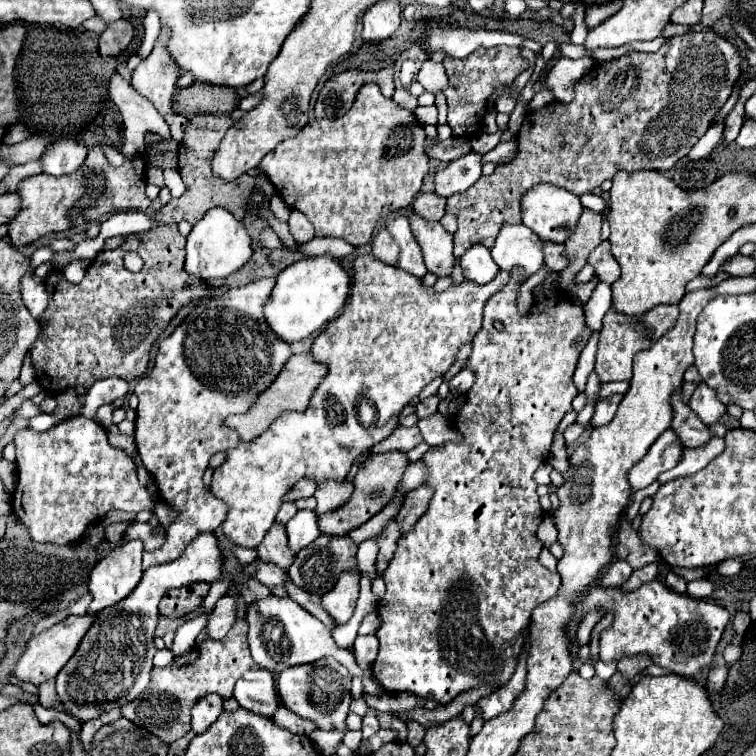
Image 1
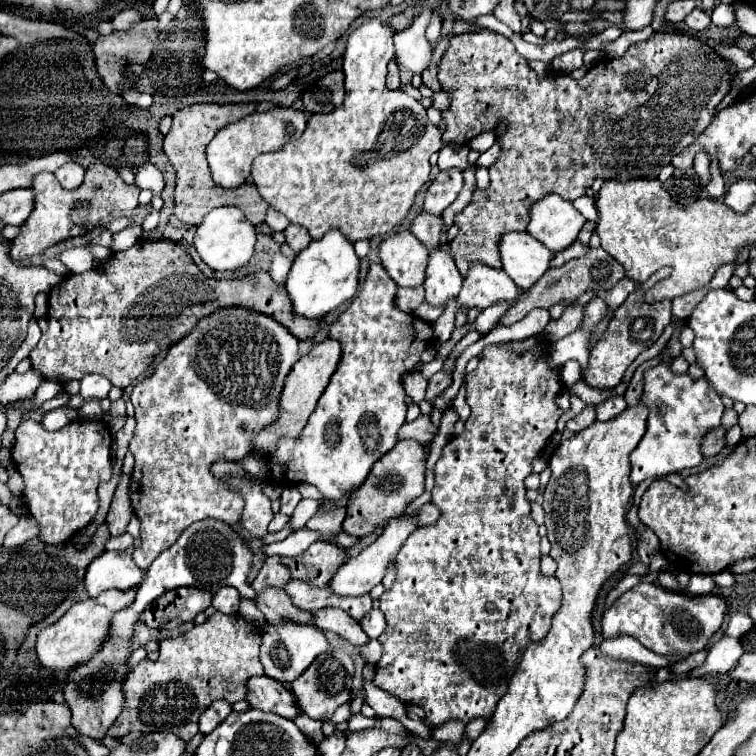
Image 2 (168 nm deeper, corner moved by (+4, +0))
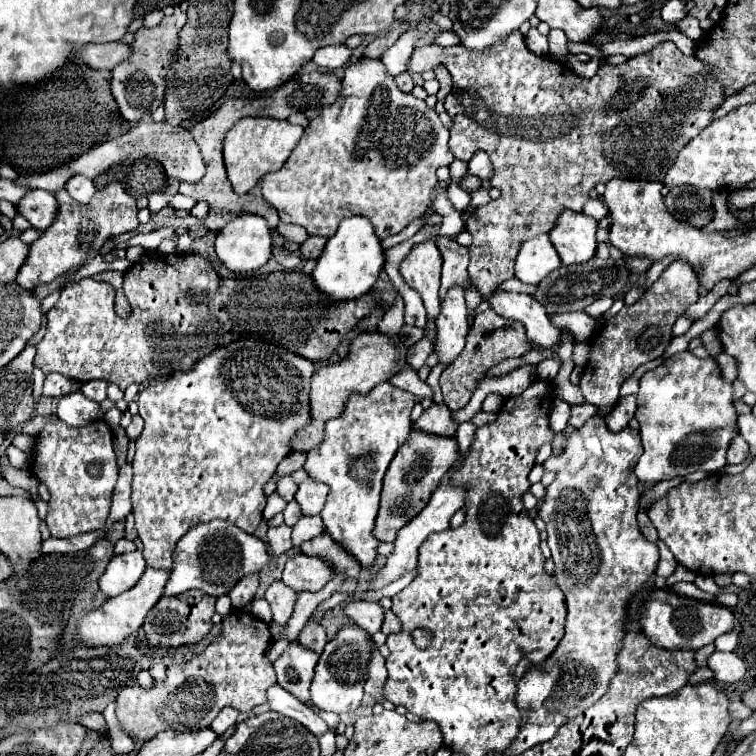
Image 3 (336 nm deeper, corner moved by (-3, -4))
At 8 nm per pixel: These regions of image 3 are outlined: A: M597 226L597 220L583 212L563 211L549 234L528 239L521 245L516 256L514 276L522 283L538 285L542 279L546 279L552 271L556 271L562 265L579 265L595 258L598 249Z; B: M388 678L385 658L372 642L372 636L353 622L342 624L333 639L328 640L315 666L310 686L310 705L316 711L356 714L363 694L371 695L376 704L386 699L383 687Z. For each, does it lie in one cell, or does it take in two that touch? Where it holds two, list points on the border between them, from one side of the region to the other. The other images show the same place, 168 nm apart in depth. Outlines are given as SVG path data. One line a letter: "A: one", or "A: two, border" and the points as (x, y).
A: two, border (549, 234), (550, 242), (562, 264)
B: two, border (374, 646), (371, 649), (367, 665), (367, 678), (363, 685), (364, 692)

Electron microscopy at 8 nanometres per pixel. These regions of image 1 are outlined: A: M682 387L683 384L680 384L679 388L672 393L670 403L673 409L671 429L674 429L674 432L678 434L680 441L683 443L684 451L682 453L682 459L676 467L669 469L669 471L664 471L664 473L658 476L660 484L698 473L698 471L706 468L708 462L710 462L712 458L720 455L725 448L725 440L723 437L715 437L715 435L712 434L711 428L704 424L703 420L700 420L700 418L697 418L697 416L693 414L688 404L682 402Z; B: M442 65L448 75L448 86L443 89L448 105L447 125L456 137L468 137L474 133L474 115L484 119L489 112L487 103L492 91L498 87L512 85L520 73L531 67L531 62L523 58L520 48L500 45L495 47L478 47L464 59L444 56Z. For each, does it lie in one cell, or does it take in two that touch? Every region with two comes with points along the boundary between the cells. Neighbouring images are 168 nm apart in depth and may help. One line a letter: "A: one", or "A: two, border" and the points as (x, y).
A: two, border (714, 435), (704, 446), (696, 449), (684, 448)
B: one

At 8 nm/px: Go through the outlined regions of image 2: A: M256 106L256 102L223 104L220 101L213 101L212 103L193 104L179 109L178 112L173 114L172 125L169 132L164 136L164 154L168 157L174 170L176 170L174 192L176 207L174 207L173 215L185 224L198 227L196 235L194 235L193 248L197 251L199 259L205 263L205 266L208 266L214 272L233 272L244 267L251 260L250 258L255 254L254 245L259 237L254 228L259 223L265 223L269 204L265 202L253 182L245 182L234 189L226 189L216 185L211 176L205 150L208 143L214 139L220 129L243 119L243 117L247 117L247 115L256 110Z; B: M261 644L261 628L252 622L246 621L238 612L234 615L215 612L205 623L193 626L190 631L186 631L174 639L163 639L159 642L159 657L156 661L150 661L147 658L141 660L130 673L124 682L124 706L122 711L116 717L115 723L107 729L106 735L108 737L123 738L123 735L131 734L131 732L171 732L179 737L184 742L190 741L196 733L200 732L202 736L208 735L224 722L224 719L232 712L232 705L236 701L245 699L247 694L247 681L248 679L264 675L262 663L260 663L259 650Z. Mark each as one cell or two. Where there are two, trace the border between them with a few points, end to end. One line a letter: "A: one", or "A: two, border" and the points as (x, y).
A: two, border (255, 225), (238, 207), (223, 205), (213, 208), (197, 226)
B: two, border (231, 703), (223, 698), (216, 698), (199, 716), (197, 720), (199, 731)

